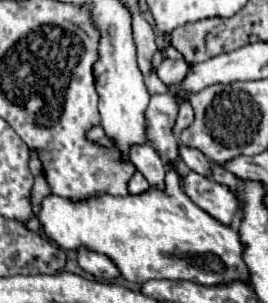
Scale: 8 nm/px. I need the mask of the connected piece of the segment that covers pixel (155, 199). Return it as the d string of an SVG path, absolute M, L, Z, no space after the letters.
M168 163L166 191L150 189L142 195L128 197L100 195L80 203L50 195L42 201L40 211L44 233L64 251L84 245L90 251L108 255L118 265L122 277L132 283L170 279L212 287L248 281L242 273L248 271L248 267L242 259L246 245L240 241L240 233L194 205L190 197L182 193L178 181L178 169Z

